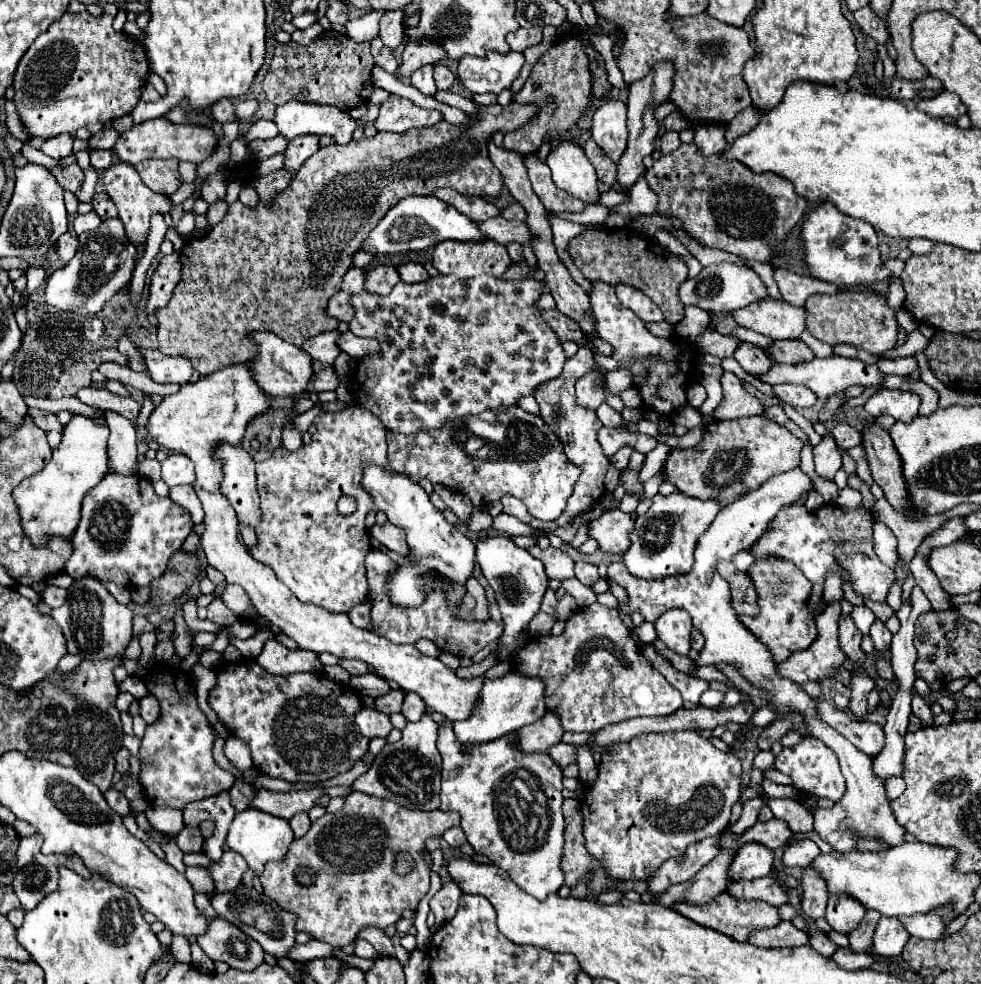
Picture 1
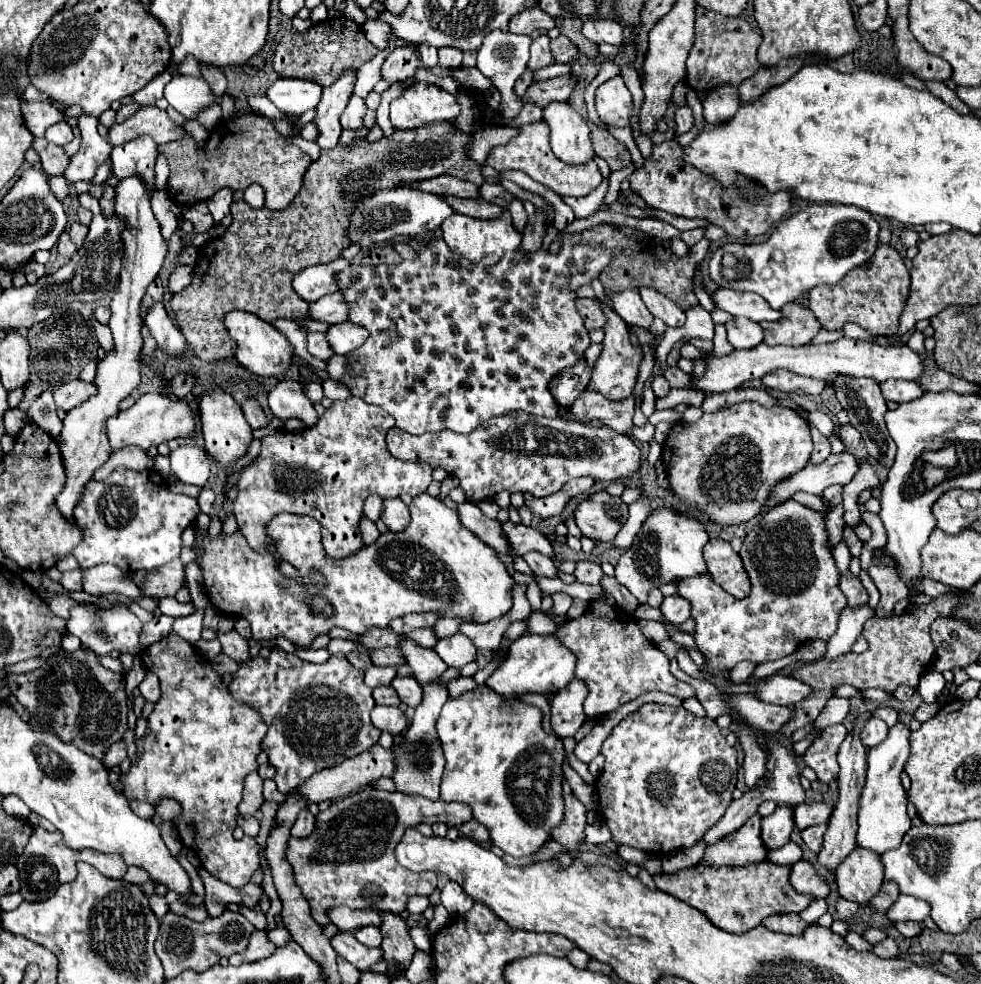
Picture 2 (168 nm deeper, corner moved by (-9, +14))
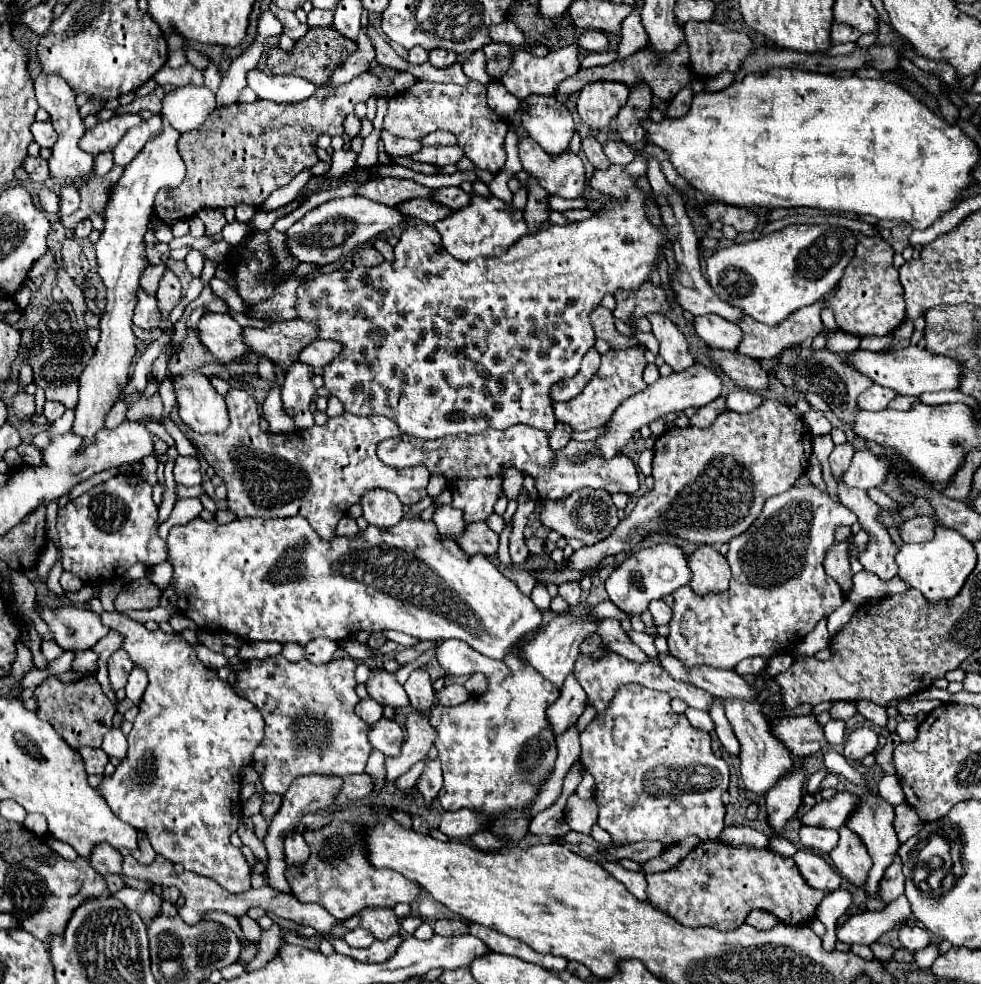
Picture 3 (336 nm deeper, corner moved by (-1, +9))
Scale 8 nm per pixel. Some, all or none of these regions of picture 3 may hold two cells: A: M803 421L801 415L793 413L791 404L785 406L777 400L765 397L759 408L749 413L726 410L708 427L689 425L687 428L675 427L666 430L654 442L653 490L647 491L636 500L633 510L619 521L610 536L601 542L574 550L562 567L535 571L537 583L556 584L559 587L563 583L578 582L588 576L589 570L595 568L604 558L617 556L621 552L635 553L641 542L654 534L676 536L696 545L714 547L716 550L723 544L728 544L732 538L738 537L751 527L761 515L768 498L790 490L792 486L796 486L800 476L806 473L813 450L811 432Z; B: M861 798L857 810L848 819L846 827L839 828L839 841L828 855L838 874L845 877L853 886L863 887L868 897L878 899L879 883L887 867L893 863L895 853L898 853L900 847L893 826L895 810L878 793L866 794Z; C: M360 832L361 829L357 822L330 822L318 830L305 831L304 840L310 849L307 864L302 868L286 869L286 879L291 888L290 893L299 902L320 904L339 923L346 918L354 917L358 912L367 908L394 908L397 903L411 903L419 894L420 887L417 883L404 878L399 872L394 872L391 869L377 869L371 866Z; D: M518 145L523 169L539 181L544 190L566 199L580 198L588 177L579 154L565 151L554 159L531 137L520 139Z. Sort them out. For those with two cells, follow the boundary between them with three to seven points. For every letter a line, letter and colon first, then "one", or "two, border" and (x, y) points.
A: one
B: two, border (846, 827), (848, 826), (859, 836), (871, 861), (863, 887)
C: one
D: one

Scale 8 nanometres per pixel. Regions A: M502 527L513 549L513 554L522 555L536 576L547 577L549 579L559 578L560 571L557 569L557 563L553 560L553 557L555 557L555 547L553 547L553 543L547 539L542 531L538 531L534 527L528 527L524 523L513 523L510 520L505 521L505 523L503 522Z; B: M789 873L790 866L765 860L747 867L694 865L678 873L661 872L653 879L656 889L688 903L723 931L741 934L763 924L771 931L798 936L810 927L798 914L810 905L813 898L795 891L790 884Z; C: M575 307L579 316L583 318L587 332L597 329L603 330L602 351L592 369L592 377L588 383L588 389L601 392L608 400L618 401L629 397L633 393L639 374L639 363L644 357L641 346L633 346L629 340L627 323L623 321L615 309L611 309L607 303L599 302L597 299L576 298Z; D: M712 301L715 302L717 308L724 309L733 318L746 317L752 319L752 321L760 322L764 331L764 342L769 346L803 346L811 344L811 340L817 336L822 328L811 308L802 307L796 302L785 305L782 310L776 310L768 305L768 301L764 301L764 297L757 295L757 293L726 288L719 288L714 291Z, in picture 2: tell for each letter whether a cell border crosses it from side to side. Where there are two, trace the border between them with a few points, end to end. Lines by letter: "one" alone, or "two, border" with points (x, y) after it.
A: two, border (522, 556), (526, 552), (537, 551), (552, 560)
B: two, border (797, 914), (771, 914), (762, 923)
C: two, border (599, 302), (601, 311), (605, 315), (605, 323), (602, 328)
D: two, border (782, 309), (783, 318), (781, 320), (762, 320), (760, 322)

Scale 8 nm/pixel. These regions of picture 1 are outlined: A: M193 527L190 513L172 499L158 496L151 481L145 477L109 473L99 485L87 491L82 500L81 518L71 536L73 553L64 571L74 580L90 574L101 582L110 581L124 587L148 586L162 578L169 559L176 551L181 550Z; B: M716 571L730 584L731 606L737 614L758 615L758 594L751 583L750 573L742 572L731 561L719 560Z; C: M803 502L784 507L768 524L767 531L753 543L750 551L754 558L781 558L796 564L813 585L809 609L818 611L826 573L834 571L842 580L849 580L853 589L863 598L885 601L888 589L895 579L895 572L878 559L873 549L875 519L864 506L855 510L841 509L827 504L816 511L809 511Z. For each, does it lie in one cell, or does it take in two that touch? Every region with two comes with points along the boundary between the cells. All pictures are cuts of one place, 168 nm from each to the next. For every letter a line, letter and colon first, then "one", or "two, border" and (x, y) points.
A: one
B: one
C: one

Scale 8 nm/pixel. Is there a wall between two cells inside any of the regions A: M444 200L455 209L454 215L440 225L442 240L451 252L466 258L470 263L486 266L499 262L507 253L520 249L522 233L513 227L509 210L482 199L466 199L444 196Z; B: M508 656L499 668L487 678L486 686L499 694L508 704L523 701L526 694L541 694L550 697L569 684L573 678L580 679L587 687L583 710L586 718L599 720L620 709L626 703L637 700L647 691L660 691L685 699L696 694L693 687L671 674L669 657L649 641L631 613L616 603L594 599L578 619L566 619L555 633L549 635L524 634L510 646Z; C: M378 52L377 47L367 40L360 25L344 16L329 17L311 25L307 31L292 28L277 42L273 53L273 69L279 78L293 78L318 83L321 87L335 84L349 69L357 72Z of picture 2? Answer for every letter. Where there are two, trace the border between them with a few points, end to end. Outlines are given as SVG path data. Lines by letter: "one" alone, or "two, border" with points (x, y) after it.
A: two, border (506, 210), (495, 218), (475, 218), (455, 212)
B: two, border (551, 635), (554, 635), (574, 655), (575, 677)
C: one

